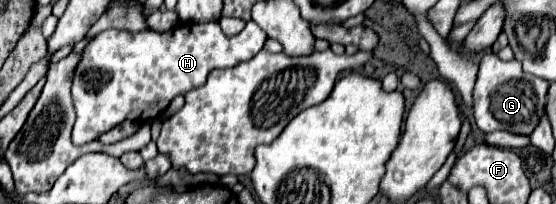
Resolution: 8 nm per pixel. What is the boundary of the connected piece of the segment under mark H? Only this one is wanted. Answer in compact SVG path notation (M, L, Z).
M218 22L180 24L168 32L100 32L84 48L84 56L74 74L72 98L78 118L72 142L92 142L124 120L146 122L160 116L172 98L202 86L208 74L216 68L232 68L254 58L264 48L266 40L266 32L254 22L248 22L246 28L232 38L220 30Z

